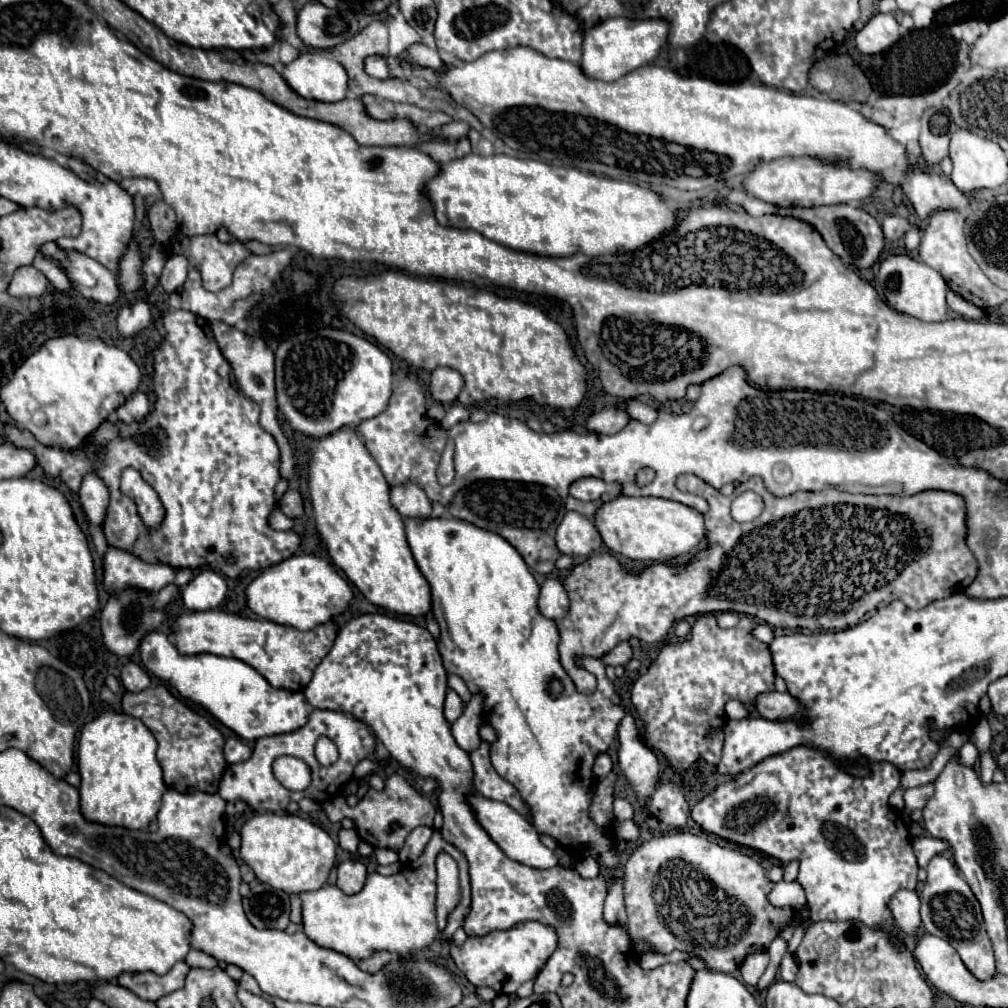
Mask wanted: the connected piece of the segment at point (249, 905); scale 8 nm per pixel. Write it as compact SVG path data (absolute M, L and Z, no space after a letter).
M253 880L249 896L243 898L243 908L255 928L285 930L289 924L289 896L269 884Z

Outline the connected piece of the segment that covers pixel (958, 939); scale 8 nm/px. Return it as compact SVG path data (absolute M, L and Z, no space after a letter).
M933 856L927 866L927 880L921 888L921 920L929 934L949 940L949 944L959 952L967 970L979 978L989 980L997 974L993 944L987 936L981 904L971 892L969 884L959 876L955 864L945 856Z

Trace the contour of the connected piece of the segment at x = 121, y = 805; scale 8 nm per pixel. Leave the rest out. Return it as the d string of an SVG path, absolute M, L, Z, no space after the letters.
M105 710L85 724L79 736L79 794L83 816L91 822L125 826L131 830L147 828L167 790L155 750L157 740L151 730L139 718L125 712Z

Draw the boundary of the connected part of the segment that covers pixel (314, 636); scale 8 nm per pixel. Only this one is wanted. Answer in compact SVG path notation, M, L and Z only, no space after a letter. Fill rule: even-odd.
M207 610L207 612L183 612L175 618L173 626L175 648L183 656L195 654L215 654L243 660L253 666L273 688L285 690L303 690L313 676L315 666L323 660L335 640L335 624L327 622L315 626L313 630L297 630L293 626L283 626L271 620L251 620L241 618L237 614L229 614L223 610ZM267 636L267 650L265 650Z

